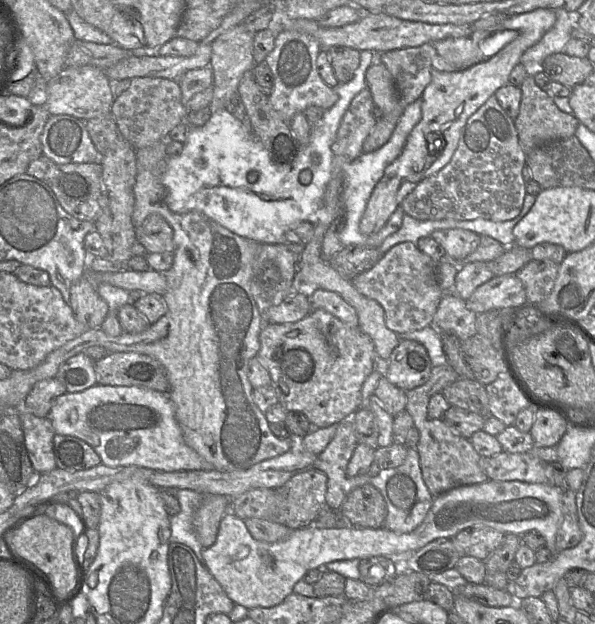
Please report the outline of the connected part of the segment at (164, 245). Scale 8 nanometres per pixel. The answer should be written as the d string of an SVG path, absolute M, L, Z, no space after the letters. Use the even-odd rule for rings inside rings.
M159 214L148 216L135 229L136 240L148 253L172 253L174 251L173 231Z

